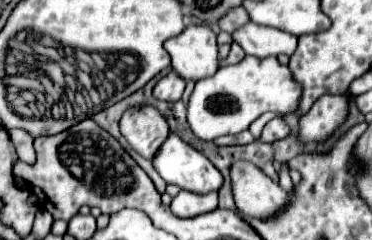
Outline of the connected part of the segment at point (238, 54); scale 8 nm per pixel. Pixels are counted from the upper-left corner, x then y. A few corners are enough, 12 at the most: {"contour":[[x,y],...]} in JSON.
{"contour":[[232,43],[229,55],[219,67],[236,64],[245,57],[244,50]]}

